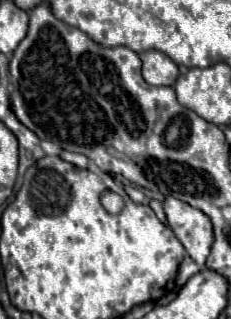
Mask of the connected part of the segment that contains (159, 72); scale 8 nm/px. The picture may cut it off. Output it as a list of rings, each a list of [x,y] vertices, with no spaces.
[[[149,49],[149,51],[141,51],[139,59],[143,63],[143,79],[149,85],[173,85],[179,71],[177,65],[161,51]]]

